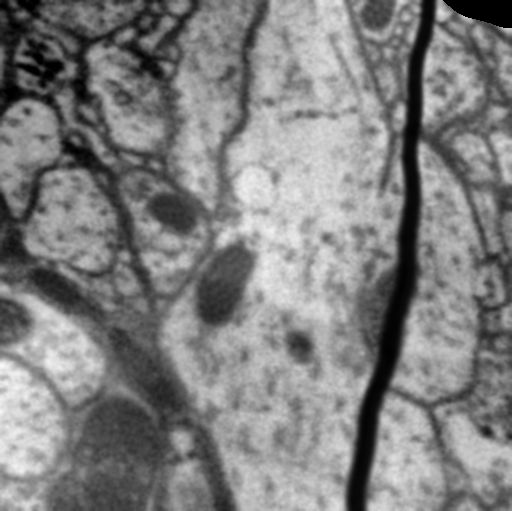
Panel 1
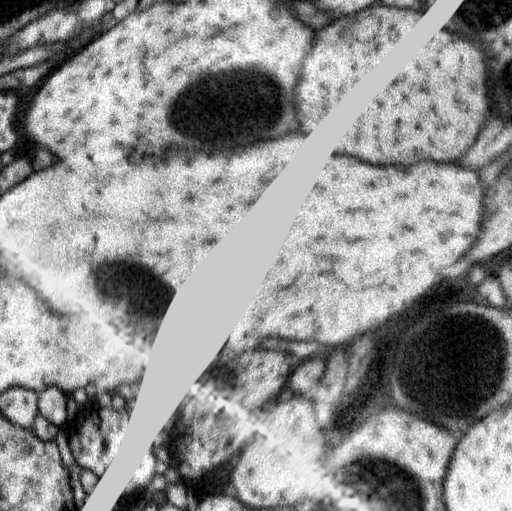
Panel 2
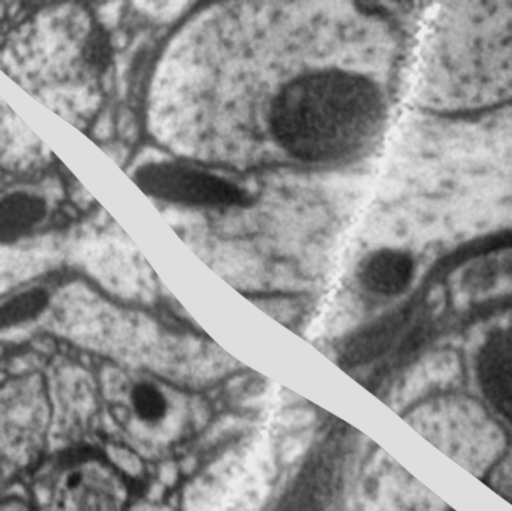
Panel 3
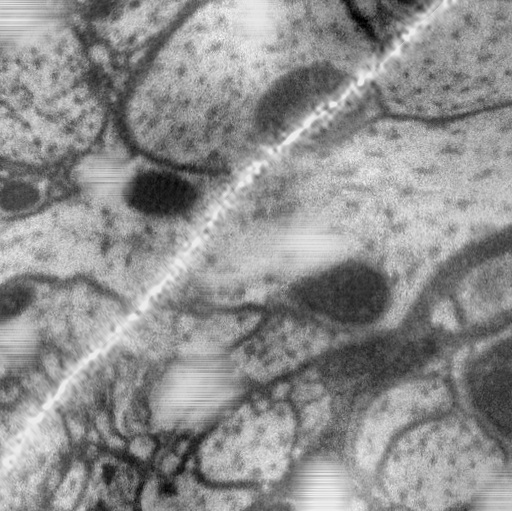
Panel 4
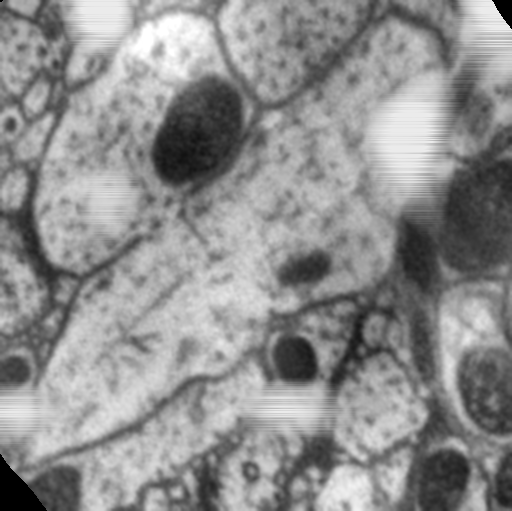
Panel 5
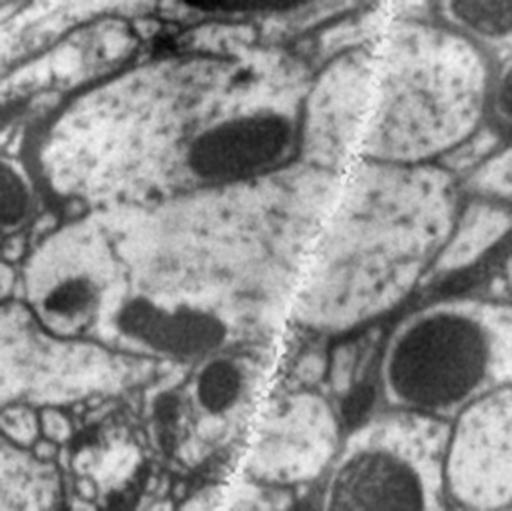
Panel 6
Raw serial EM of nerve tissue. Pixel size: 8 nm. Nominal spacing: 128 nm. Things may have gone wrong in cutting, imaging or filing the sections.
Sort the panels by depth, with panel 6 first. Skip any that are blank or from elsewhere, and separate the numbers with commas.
6, 2, 5, 1, 4, 3

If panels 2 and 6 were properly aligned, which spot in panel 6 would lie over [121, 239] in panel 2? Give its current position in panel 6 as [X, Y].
[152, 272]

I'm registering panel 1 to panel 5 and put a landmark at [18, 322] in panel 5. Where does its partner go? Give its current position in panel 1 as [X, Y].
[404, 47]

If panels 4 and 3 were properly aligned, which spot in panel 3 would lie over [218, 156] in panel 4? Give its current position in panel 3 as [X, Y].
[217, 153]

